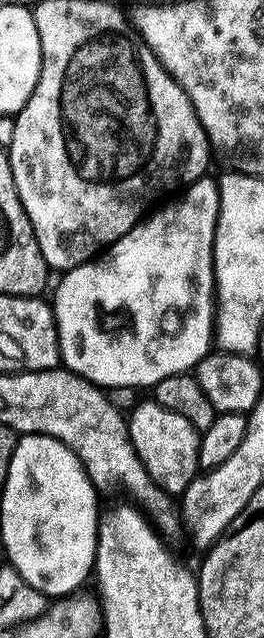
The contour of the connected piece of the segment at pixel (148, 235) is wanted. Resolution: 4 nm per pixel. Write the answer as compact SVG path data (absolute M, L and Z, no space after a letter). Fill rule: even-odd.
M211 176L199 177L195 183L187 186L175 199L169 200L169 205L161 204L160 210L149 212L137 223L129 233L119 237L116 242L103 250L95 259L67 270L56 289L54 300L54 316L56 318L56 334L60 340L60 359L63 368L72 370L79 377L84 377L97 387L125 386L151 387L166 379L166 375L178 375L195 370L198 362L207 357L214 345L214 274L212 272L212 244L216 238L216 220L220 214L220 191Z

